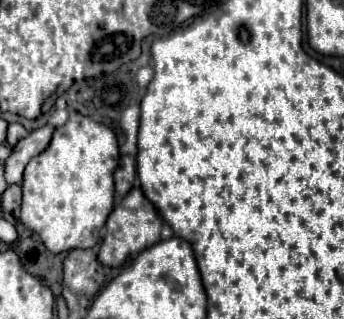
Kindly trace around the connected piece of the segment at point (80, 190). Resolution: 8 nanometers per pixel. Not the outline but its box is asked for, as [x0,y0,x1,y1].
[20,113,118,253]

